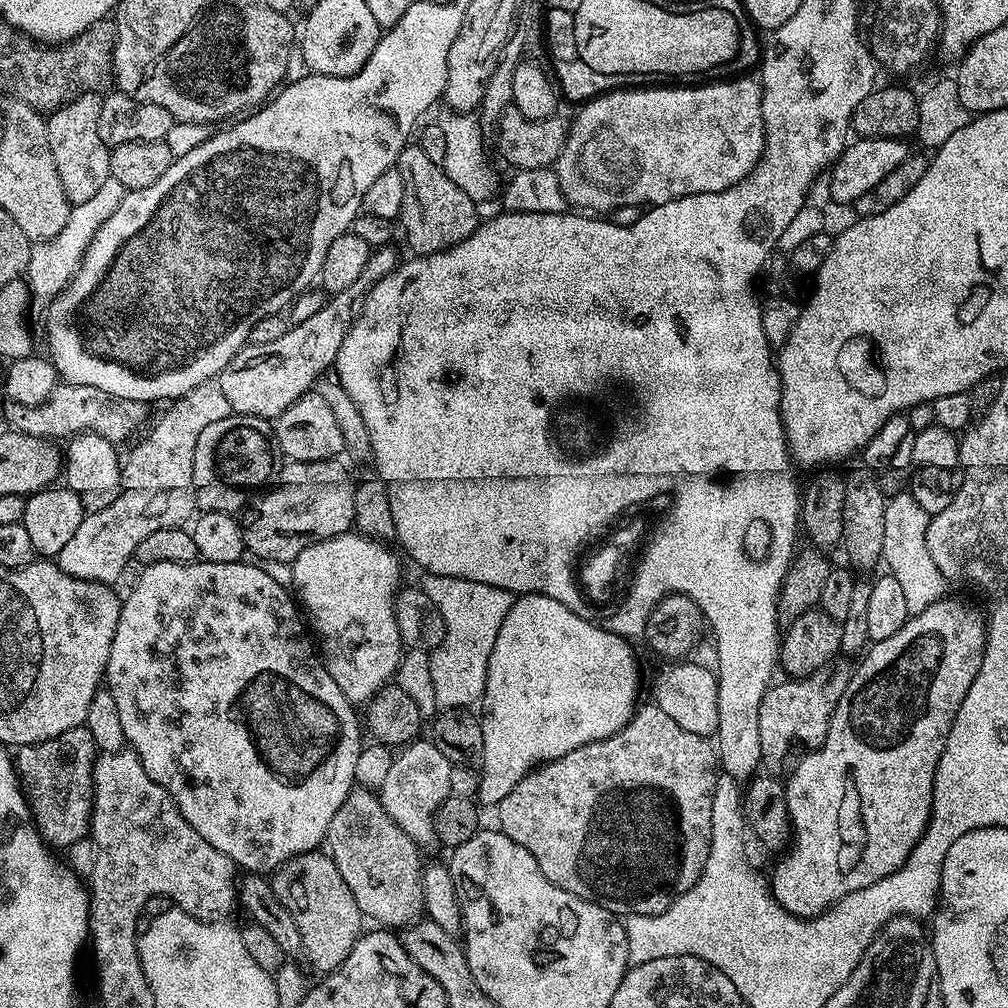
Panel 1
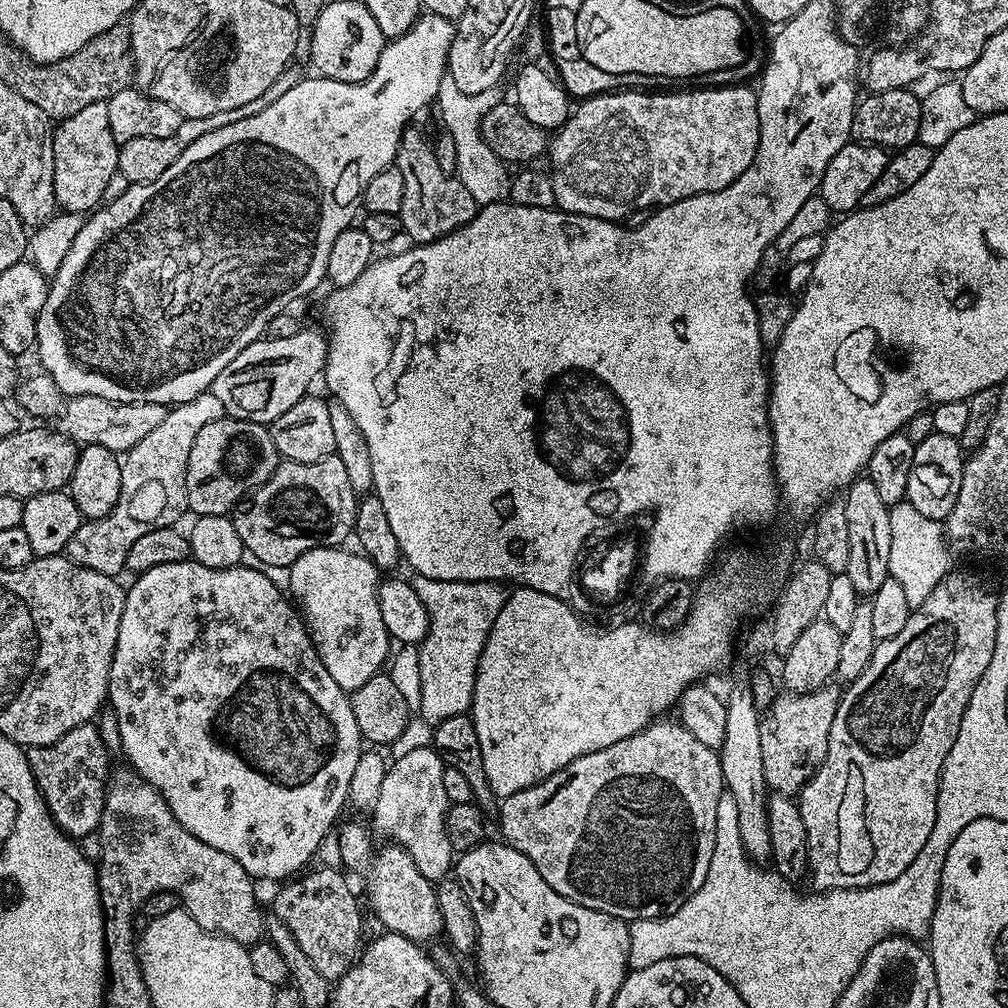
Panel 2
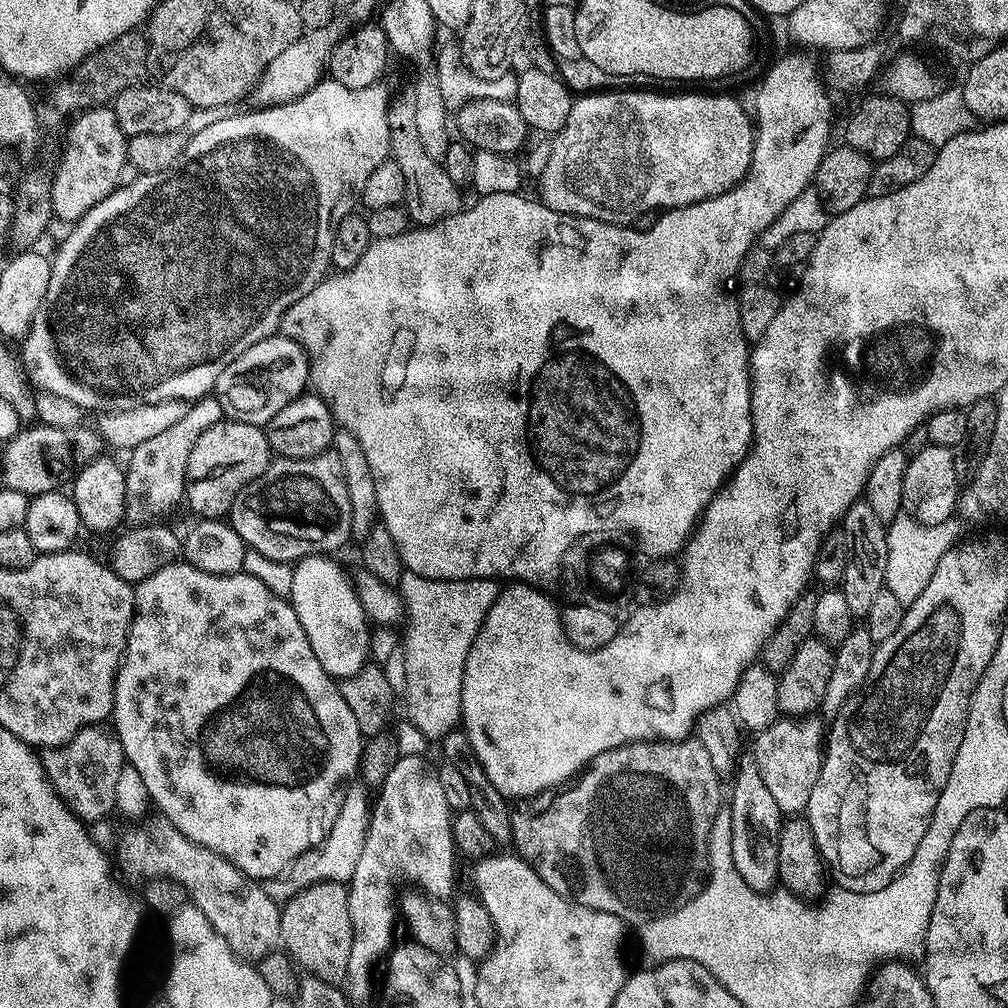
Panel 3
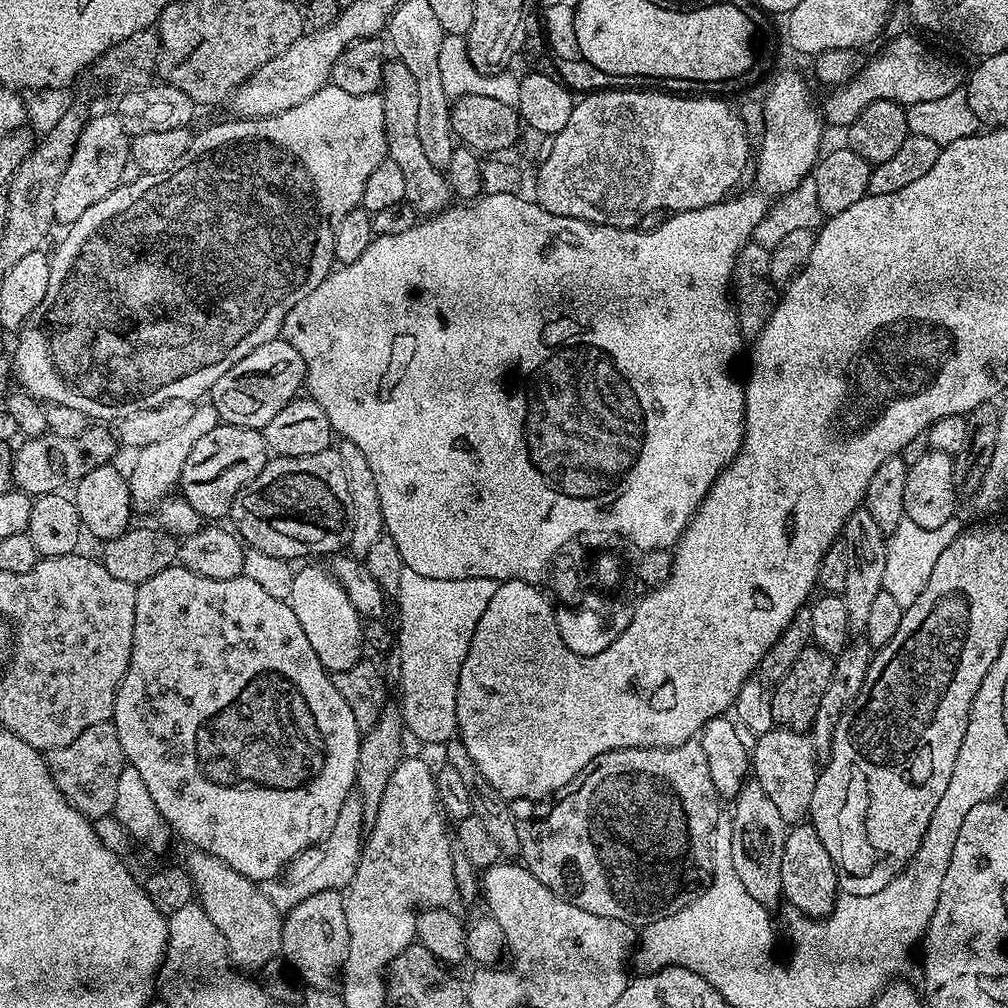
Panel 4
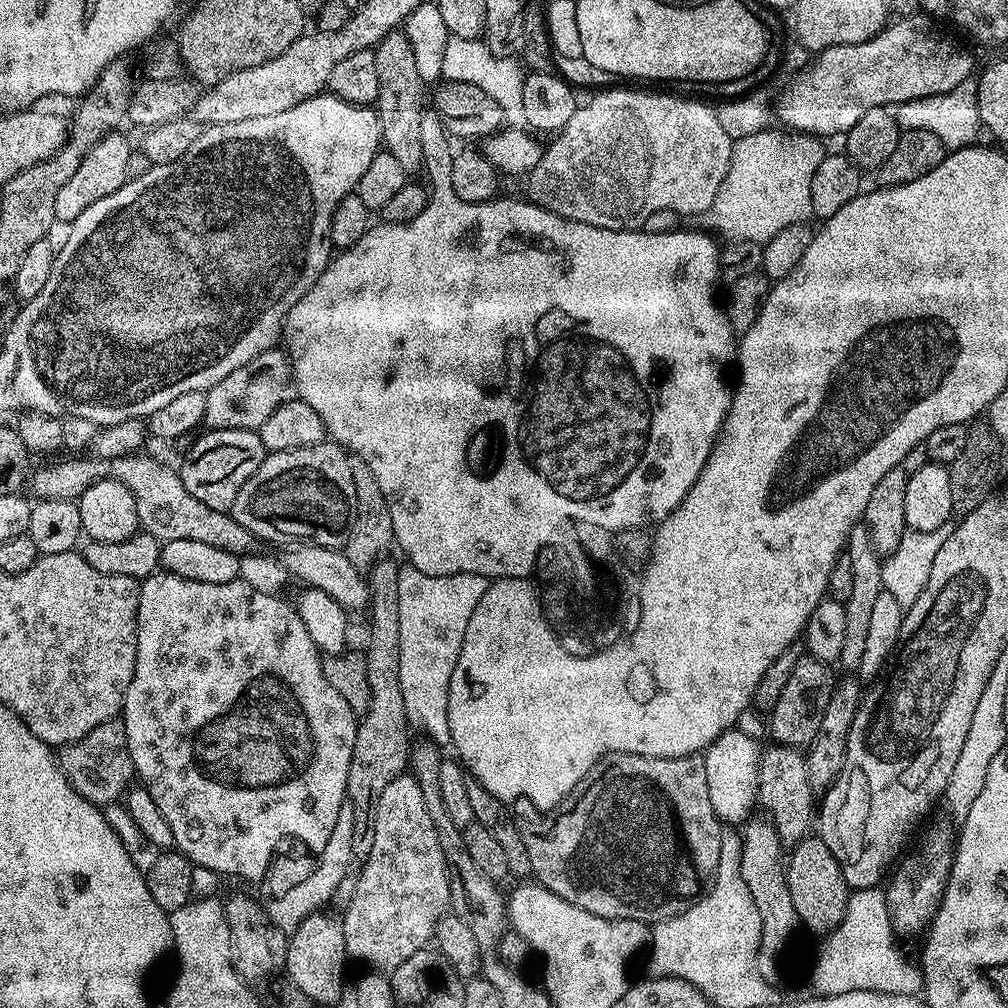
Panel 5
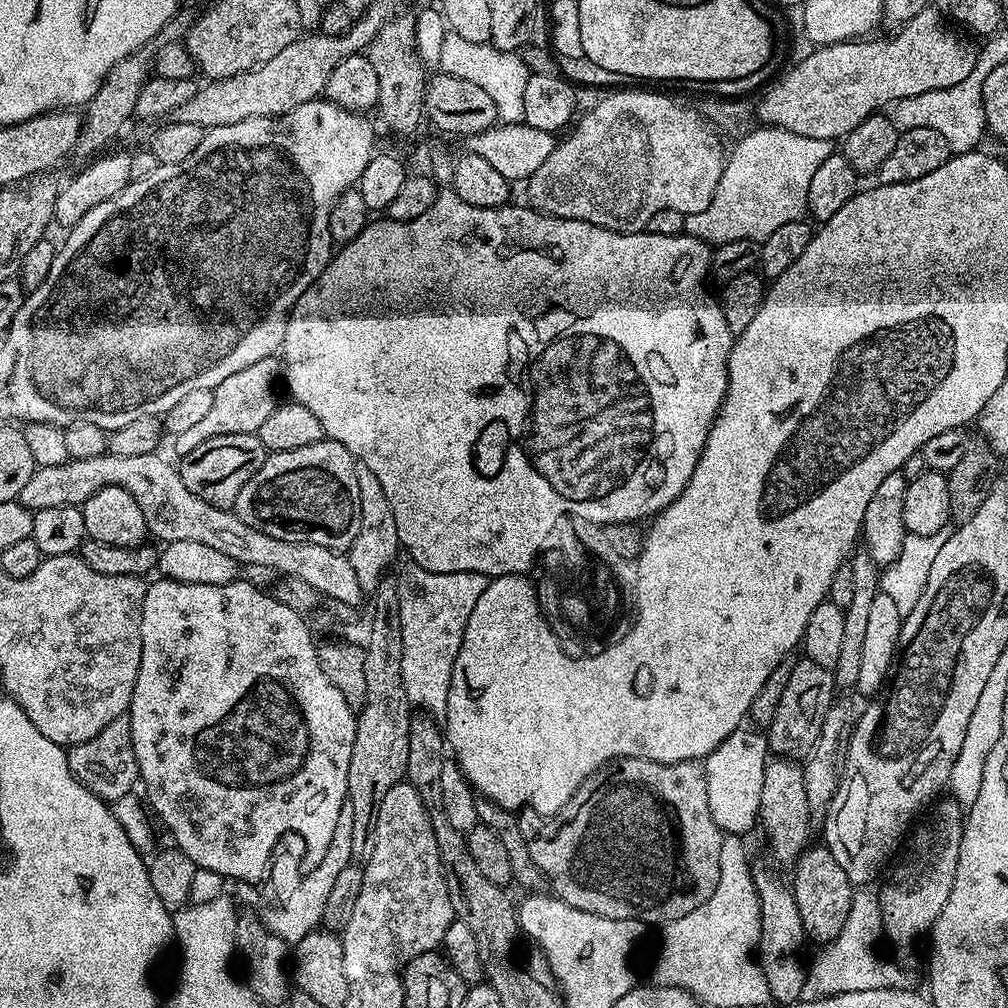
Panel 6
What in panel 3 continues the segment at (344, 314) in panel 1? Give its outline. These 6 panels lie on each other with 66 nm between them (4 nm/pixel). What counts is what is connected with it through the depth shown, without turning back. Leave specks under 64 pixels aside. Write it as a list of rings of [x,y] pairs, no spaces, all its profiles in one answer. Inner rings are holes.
[[[273,334],[250,346],[246,354],[238,354],[238,358],[218,374],[214,395],[227,419],[266,426],[282,406],[294,402],[309,384],[310,365],[304,347],[290,338]]]

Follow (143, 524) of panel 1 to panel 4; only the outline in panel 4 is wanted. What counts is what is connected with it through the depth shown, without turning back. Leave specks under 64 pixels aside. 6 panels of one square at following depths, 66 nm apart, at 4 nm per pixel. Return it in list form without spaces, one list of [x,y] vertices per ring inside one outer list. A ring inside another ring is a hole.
[[[211,402],[196,404],[194,414],[178,430],[174,430],[159,442],[150,442],[150,446],[139,449],[135,453],[136,461],[132,464],[132,472],[127,473],[128,489],[132,495],[132,506],[137,513],[144,512],[147,508],[155,509],[168,496],[177,491],[182,478],[182,466],[186,466],[186,457],[195,444],[216,425],[221,423],[219,414],[214,410]]]

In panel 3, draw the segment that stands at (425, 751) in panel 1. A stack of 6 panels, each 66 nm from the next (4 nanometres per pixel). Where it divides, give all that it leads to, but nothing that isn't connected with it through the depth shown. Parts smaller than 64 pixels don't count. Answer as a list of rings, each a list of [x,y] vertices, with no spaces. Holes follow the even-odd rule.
[[[401,755],[390,774],[386,774],[384,783],[379,785],[378,795],[372,805],[366,842],[362,846],[362,855],[358,858],[358,866],[347,885],[352,941],[346,992],[353,1001],[364,1000],[371,994],[372,967],[389,955],[394,944],[392,923],[395,920],[397,923],[398,914],[394,909],[394,896],[392,900],[392,883],[400,879],[413,880],[417,889],[427,892],[430,896],[448,898],[453,895],[452,887],[456,884],[456,860],[458,861],[458,853],[452,841],[453,815],[454,810],[446,802],[442,791],[439,771],[435,767],[431,768],[420,756]]]

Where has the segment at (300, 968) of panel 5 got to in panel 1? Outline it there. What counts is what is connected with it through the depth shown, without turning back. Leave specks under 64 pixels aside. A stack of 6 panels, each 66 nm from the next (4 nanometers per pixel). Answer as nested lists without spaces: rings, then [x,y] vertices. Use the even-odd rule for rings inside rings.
[[[317,850],[314,852],[303,852],[286,863],[280,865],[271,877],[270,883],[274,894],[290,910],[290,918],[298,925],[298,934],[302,934],[302,946],[304,956],[320,974],[331,974],[335,968],[346,962],[346,954],[356,945],[356,940],[362,935],[362,917],[358,902],[354,902],[354,894],[350,894],[350,886],[342,882],[342,874],[338,874],[338,866],[329,858],[327,851]]]

